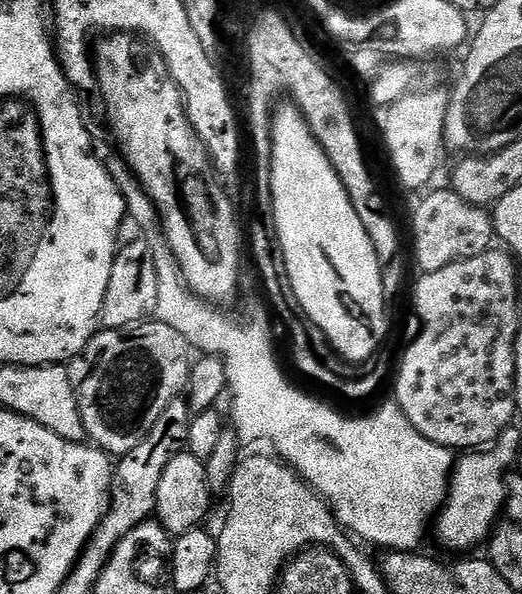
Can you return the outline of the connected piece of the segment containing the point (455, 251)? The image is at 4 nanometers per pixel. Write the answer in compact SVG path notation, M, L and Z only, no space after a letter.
M430 190L425 200L413 211L413 255L421 266L422 272L443 269L443 265L451 265L463 261L467 257L479 257L479 253L490 250L495 243L493 216L484 207L476 207L474 203L463 201L457 191Z

